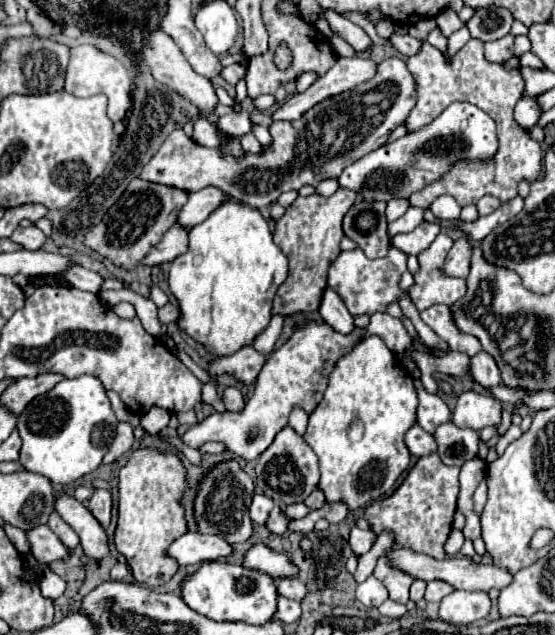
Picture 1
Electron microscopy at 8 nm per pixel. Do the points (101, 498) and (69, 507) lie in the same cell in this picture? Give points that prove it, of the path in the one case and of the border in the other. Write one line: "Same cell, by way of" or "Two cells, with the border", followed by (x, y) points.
Two cells, with the border (87, 506), (90, 509), (90, 512), (92, 512), (92, 514), (94, 515), (94, 518), (98, 520), (98, 522), (105, 529)

